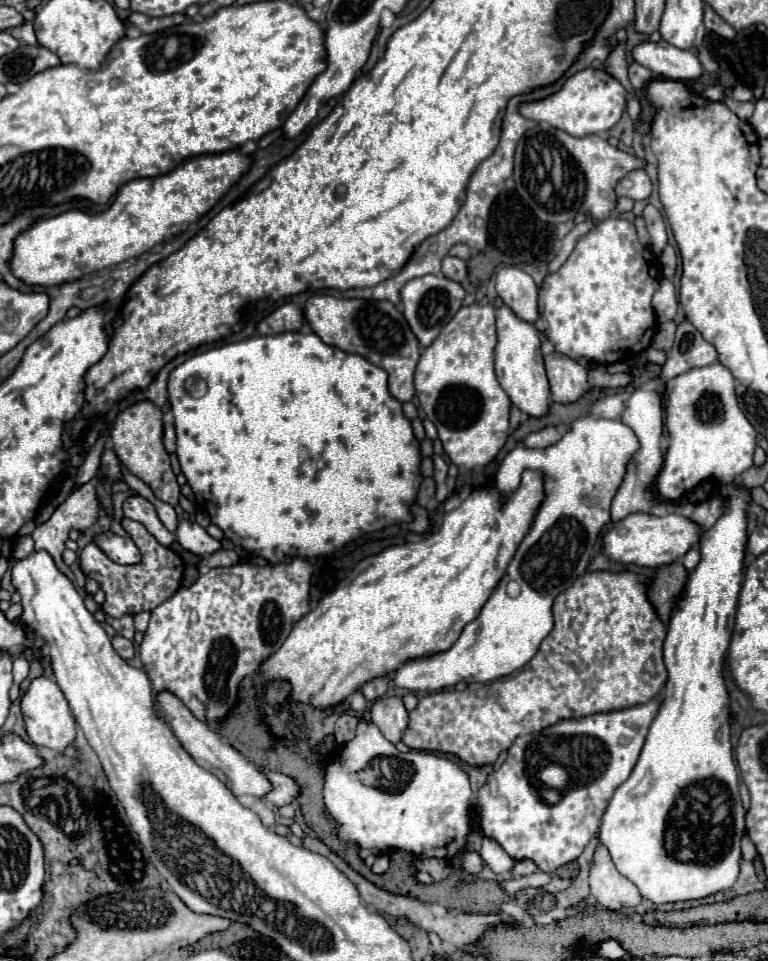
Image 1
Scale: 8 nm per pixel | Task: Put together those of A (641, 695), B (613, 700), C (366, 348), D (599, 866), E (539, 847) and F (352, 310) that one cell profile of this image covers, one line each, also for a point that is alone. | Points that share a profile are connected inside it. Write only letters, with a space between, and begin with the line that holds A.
A B
C F
D
E

